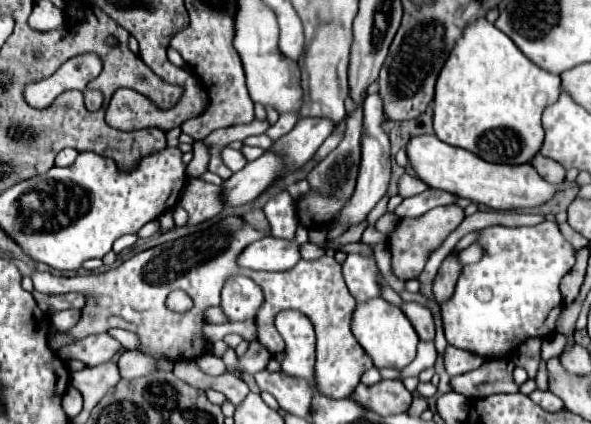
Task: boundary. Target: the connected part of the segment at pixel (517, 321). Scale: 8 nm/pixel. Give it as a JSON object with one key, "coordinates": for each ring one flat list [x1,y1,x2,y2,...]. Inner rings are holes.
{"coordinates":[[543,222,539,226,491,226,481,230,477,240,485,256,477,264,463,266,463,272,457,280,453,296,441,304,441,318,443,318,443,332,451,346,469,350,483,358,499,358,509,354,515,346,523,344,529,338,545,338,555,332,555,320,561,312,561,292,559,282,561,278,573,268,575,264,575,250,571,244,561,236,555,222]]}

